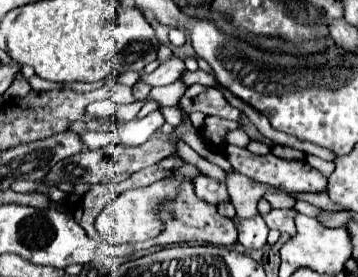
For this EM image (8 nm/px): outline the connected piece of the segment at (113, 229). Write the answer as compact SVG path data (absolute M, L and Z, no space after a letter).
M186 164L176 170L174 178L168 178L166 182L156 182L154 186L142 188L142 190L128 190L126 194L120 194L112 204L106 206L106 212L102 212L96 218L96 228L100 236L110 244L124 244L124 242L142 242L148 238L154 238L162 230L162 220L156 216L156 208L164 200L172 200L174 194L178 194L178 182L182 178L194 180L200 174L200 170L192 164Z

